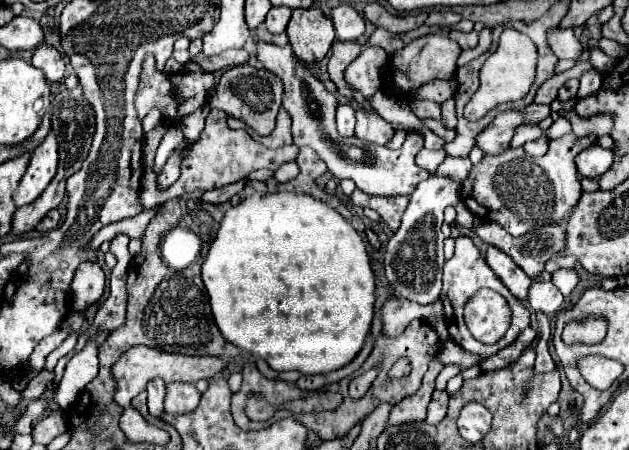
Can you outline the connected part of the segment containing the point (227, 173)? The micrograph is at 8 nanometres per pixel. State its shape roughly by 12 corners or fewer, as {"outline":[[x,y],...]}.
{"outline":[[211,110],[187,148],[181,176],[157,190],[143,176],[143,210],[223,188],[259,168],[295,160],[295,144],[263,148]]}

